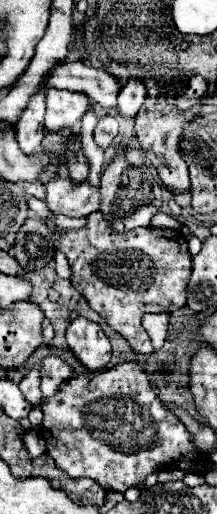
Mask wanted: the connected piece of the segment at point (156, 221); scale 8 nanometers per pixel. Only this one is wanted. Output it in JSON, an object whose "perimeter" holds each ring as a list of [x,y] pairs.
{"perimeter":[[[156,212],[152,216],[152,220],[150,220],[150,226],[156,226],[156,228],[174,228],[174,230],[182,228],[182,224],[174,216],[170,216],[166,212]]]}

